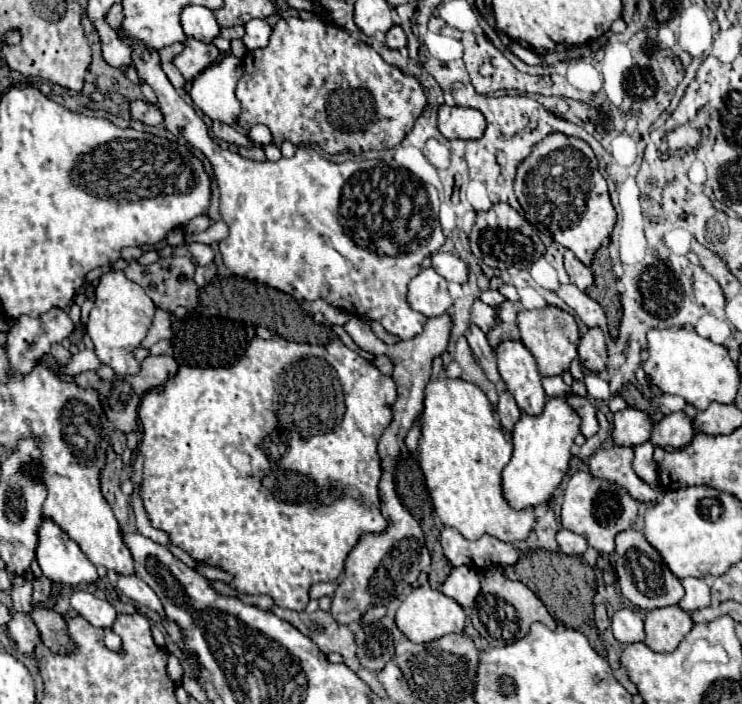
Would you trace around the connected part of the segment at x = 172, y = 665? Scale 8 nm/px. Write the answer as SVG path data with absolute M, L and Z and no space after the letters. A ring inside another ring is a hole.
M169 654L167 670L169 670L169 676L171 676L175 682L179 682L179 684L181 684L181 680L183 680L183 666L179 664L179 660L177 660L173 654Z

